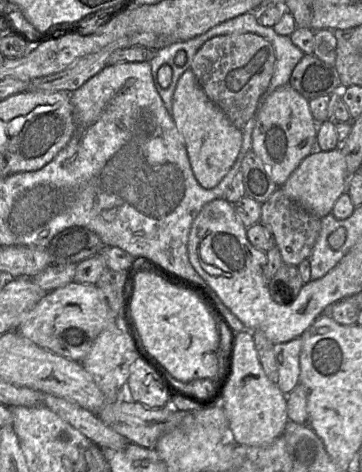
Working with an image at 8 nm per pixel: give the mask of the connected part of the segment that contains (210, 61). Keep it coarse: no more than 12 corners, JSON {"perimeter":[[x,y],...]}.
{"perimeter":[[220,35],[190,68],[239,130],[274,74],[273,45]]}

